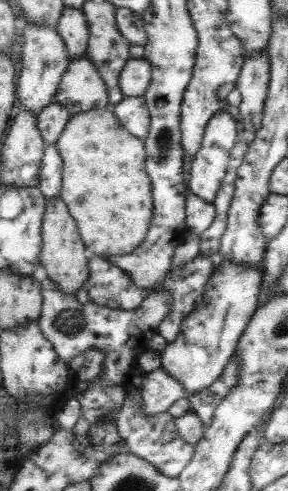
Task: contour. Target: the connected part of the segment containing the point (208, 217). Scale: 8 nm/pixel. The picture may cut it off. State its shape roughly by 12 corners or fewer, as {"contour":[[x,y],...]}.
{"contour":[[187,185],[185,235],[202,234],[215,219],[212,202]]}

